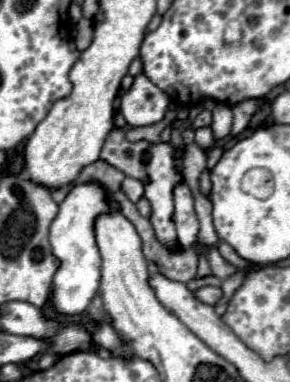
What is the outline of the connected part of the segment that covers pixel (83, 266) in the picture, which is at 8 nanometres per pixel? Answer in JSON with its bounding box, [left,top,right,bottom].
[50,181,110,317]

